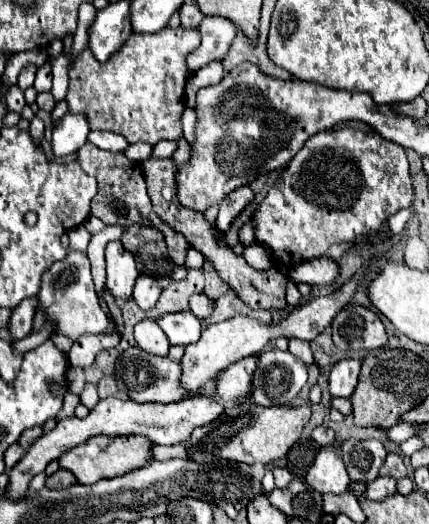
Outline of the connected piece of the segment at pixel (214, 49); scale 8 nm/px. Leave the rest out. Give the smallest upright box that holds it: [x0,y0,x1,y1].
[186,17,236,71]

